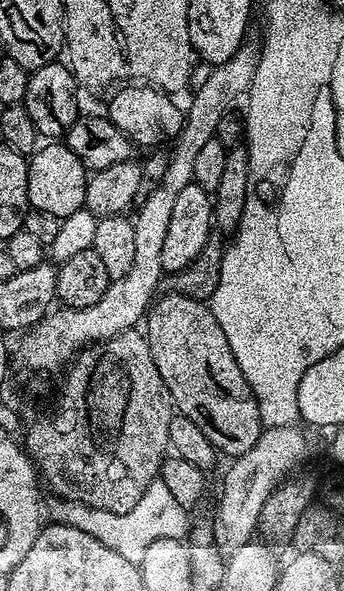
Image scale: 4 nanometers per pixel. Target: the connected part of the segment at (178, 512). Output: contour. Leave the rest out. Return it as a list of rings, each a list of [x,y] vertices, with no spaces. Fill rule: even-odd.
[[[160,479],[150,482],[146,494],[138,498],[138,506],[134,506],[134,510],[126,514],[110,514],[106,510],[88,508],[85,504],[73,500],[56,498],[53,501],[51,519],[55,523],[69,524],[78,530],[86,530],[90,538],[98,538],[102,546],[110,546],[110,550],[122,554],[122,558],[137,566],[142,562],[142,554],[146,554],[146,546],[150,546],[150,542],[158,542],[158,538],[184,538],[189,535],[189,509],[178,506],[174,494],[170,494],[166,482]]]

